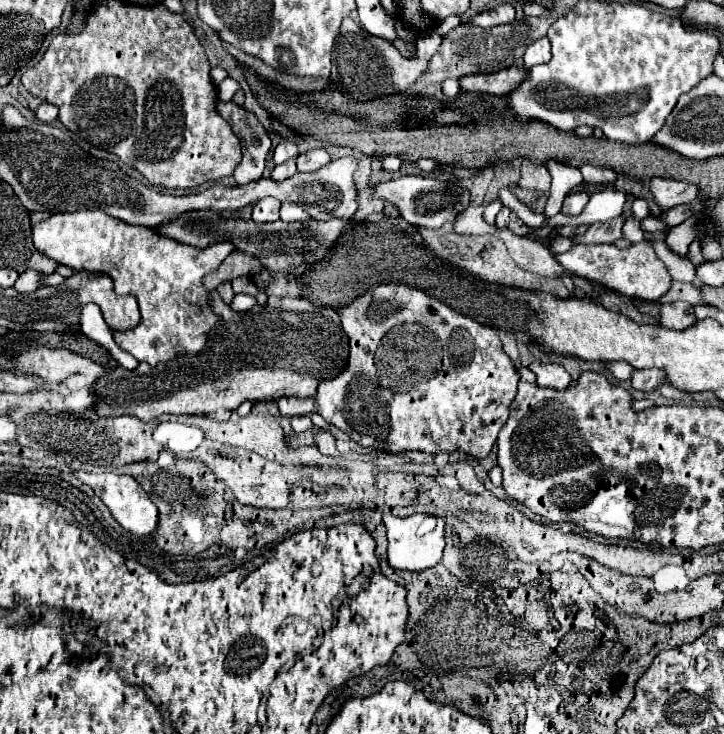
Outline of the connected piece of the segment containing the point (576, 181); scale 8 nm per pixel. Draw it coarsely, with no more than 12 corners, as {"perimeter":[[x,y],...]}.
{"perimeter":[[547,164],[551,182],[545,214],[561,214],[563,200],[583,176],[567,164]]}

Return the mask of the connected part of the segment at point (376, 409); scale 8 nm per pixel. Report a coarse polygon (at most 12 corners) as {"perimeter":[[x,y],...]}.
{"perimeter":[[417,288],[341,308],[317,412],[363,448],[487,458],[519,372]]}

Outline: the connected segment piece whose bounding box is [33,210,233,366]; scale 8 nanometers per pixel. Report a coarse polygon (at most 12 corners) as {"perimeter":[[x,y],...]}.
{"perimeter":[[101,212],[53,214],[33,244],[133,294],[115,342],[149,366],[199,354],[221,322],[195,250]]}

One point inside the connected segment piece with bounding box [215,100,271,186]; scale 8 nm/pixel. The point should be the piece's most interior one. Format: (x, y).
(254, 137)

